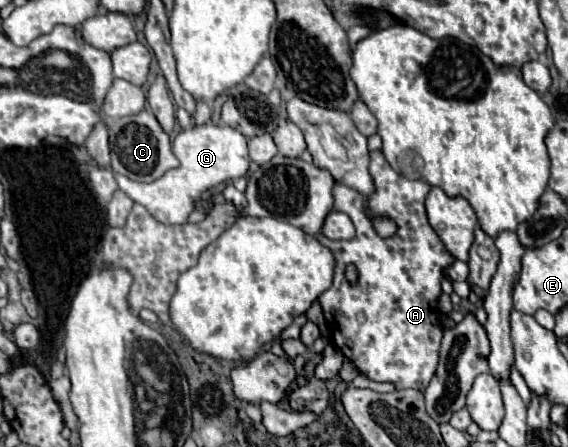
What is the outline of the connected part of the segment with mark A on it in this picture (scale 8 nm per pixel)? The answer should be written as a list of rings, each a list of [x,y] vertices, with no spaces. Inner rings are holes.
[[[380,150],[370,152],[370,174],[376,182],[376,192],[368,200],[350,186],[334,184],[334,210],[350,216],[356,226],[356,236],[352,240],[320,238],[332,250],[336,268],[332,286],[318,300],[334,346],[352,360],[360,374],[374,382],[390,382],[396,390],[412,388],[424,392],[440,356],[440,282],[454,258],[444,250],[426,220],[424,198],[430,186],[422,180],[406,180],[394,172]],[[364,206],[372,214],[390,216],[398,224],[396,236],[380,238]],[[350,262],[358,268],[356,284],[344,278],[344,268]]]

